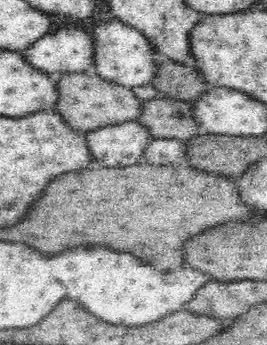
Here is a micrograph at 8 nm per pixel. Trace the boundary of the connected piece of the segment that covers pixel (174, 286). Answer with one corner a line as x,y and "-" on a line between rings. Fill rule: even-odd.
76,246
54,256
52,274
56,274
56,286
64,290
64,298
76,300
90,314
96,314
104,322
124,326
148,324
184,309
184,304
213,279
212,274
192,268
158,272
154,266
142,264
142,260
132,254
92,246

